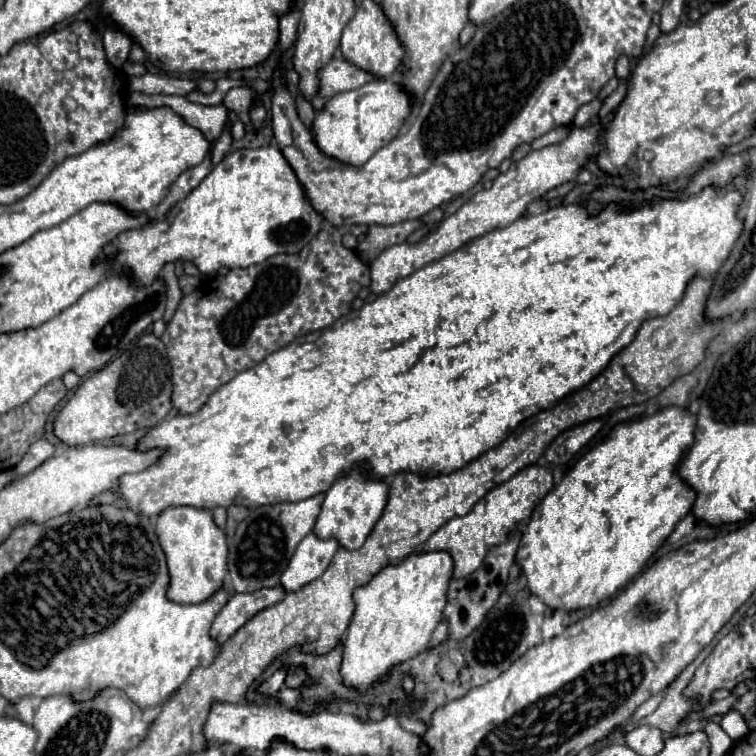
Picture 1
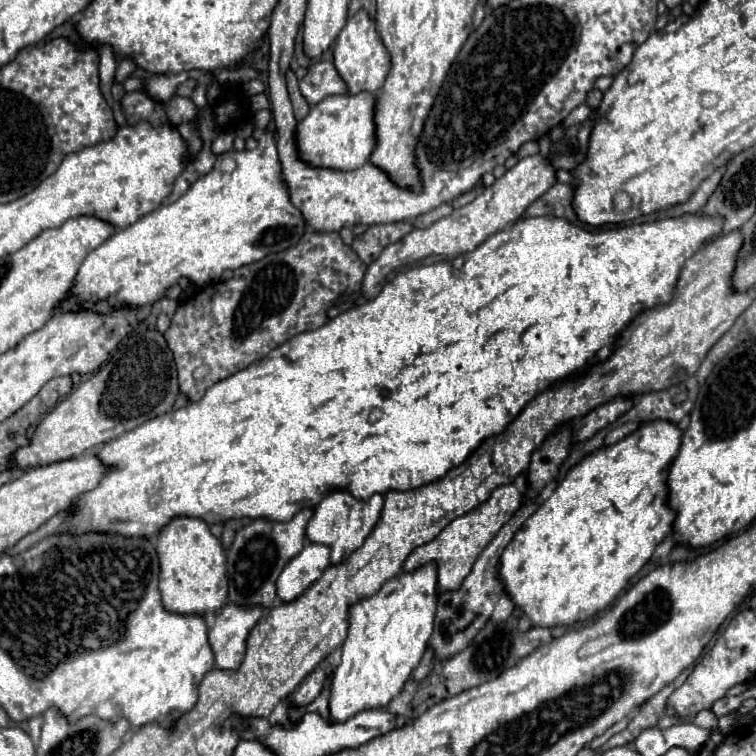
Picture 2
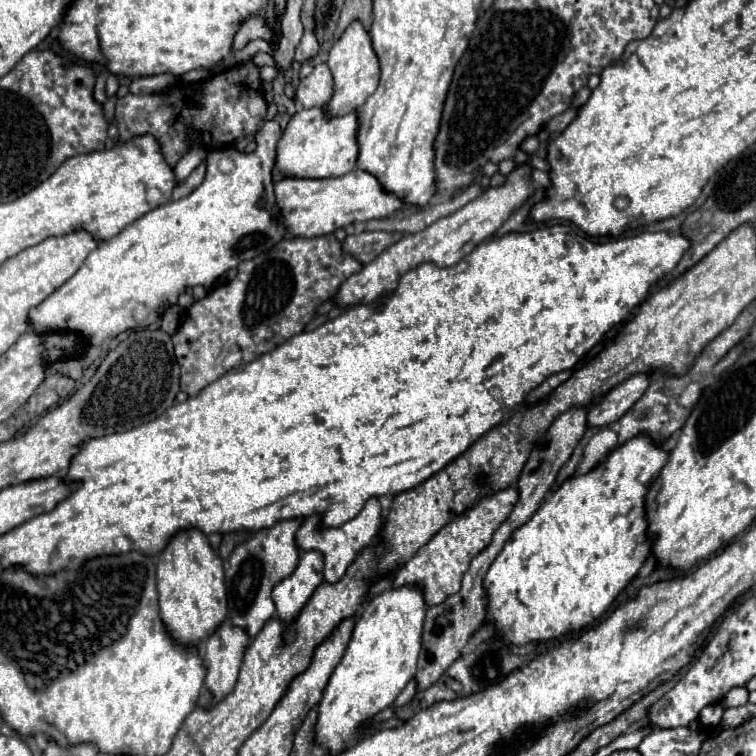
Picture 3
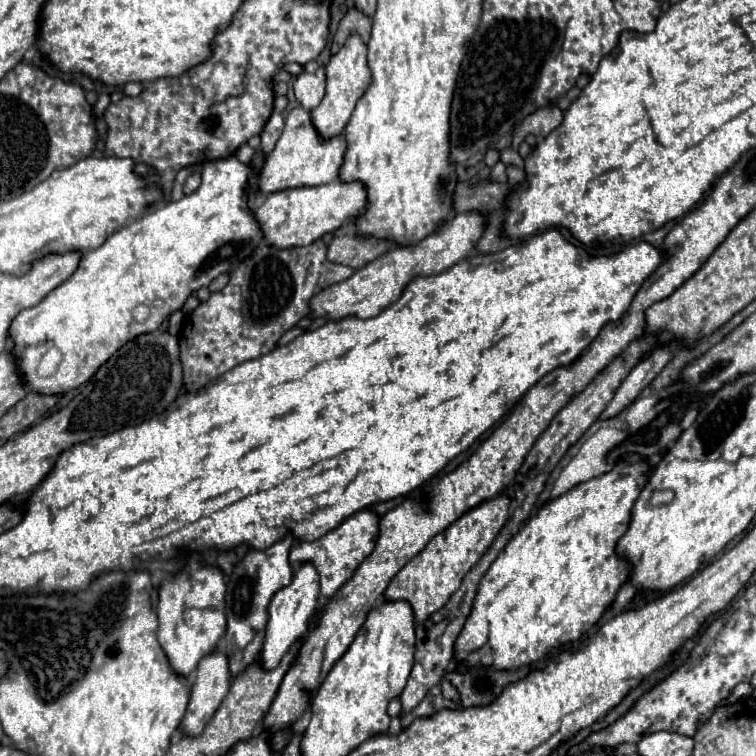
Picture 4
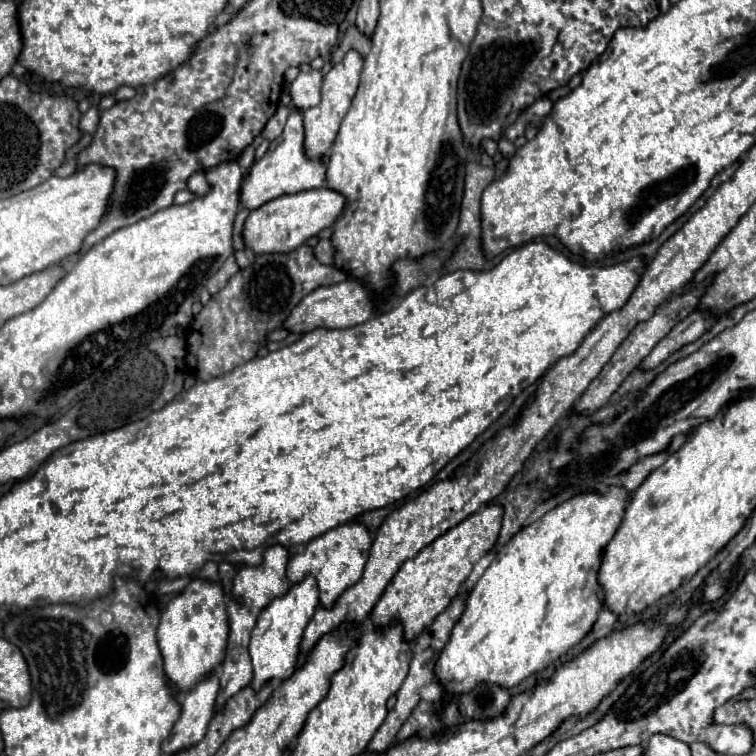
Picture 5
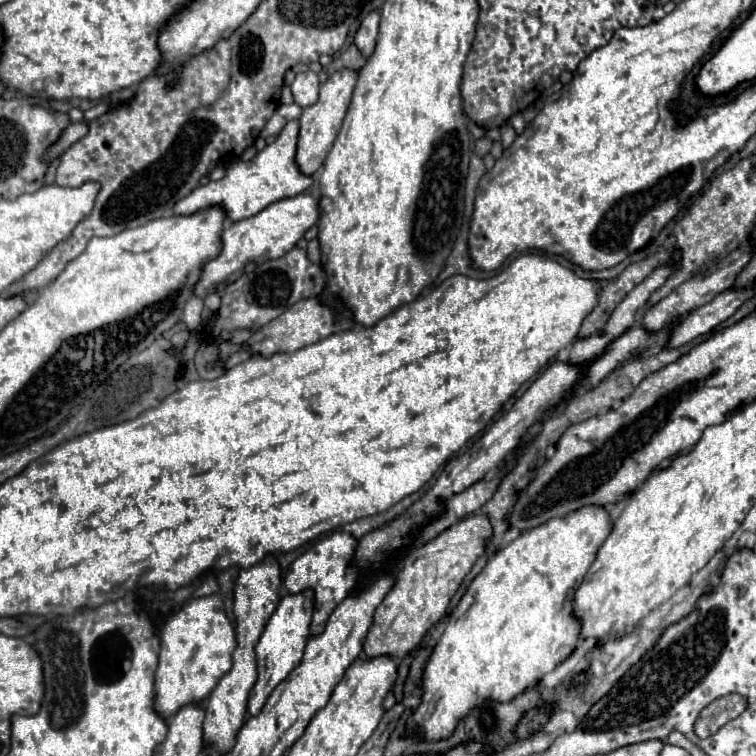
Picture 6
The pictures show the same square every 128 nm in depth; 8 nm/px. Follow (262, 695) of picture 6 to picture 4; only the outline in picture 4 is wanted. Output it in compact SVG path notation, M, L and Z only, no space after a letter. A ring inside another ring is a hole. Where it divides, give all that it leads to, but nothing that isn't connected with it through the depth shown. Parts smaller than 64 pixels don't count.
M304 562L300 568L294 572L294 578L288 586L280 588L270 602L268 608L268 626L266 626L266 636L264 636L264 646L262 646L262 666L264 670L272 670L280 664L282 656L290 650L290 646L300 640L308 630L314 620L314 612L318 608L318 598L320 598L320 580L314 564Z

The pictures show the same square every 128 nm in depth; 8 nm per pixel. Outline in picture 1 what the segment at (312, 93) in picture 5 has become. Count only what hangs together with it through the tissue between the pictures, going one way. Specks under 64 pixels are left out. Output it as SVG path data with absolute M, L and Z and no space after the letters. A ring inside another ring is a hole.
M336 56L336 58L330 60L330 64L326 64L320 70L320 90L318 90L318 96L332 98L338 92L360 88L366 82L372 82L374 78L378 78L378 76L368 72L368 70L356 68L352 62L344 60L342 56Z

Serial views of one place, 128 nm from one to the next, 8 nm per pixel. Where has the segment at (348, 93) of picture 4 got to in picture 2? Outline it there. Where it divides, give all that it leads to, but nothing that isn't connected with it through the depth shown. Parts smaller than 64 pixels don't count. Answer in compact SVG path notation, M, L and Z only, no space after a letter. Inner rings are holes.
M364 8L356 12L352 18L348 18L348 24L342 28L342 34L338 34L334 46L334 66L338 74L346 80L350 94L362 90L376 92L384 86L384 80L390 72L390 52L384 48L384 42L376 32L376 24L368 16L368 12L364 12Z

